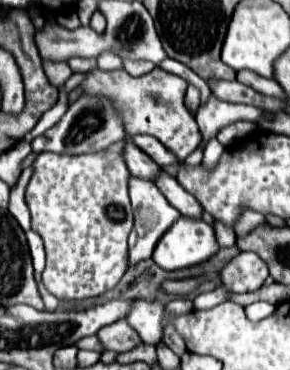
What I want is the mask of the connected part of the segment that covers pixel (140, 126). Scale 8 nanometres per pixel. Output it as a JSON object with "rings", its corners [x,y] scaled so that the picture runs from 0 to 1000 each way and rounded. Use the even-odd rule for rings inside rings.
{"rings":[[[324,184],[297,200],[297,211],[276,227],[283,259],[338,259],[338,265],[379,265],[393,286],[407,286],[407,308],[421,308],[421,330],[434,341],[434,362],[517,362],[545,373],[586,411],[614,422],[621,438],[648,416],[662,416],[697,368],[676,341],[676,324],[655,314],[655,303],[634,286],[634,254],[648,238],[648,222],[607,200],[566,195],[559,184],[531,184],[524,195],[462,211],[434,189],[386,189],[359,195]]]}

